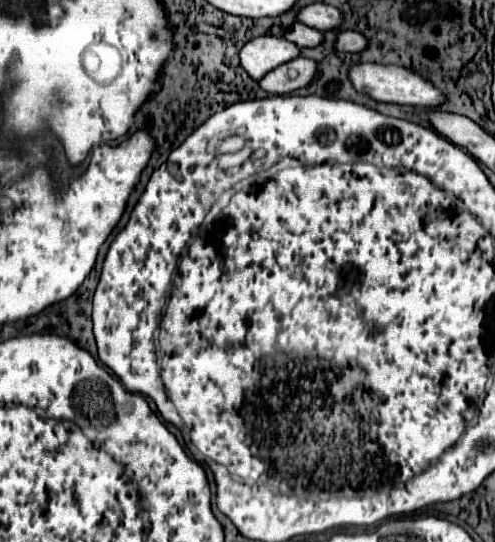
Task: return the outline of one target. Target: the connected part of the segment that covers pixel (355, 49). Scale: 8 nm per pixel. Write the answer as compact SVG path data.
M340 31L336 41L336 51L342 53L360 53L368 45L368 39L356 31Z

